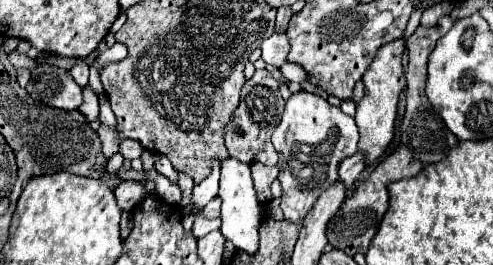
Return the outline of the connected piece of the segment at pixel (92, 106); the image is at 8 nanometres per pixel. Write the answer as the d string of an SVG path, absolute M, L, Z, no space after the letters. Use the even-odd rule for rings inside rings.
M88 86L84 87L84 103L80 111L86 115L88 121L94 121L98 117L98 97L88 89Z

